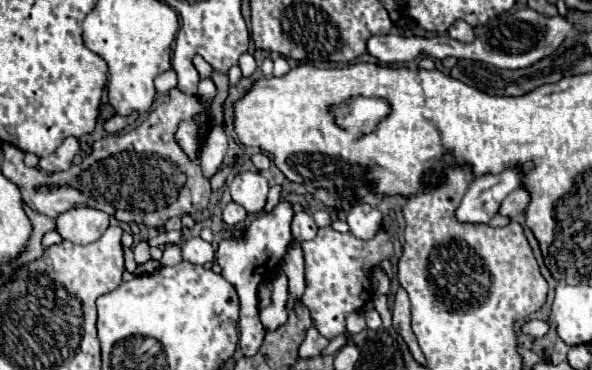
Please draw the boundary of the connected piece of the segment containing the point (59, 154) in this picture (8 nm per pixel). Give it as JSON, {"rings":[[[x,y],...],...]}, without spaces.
{"rings":[[[68,137],[52,155],[40,159],[38,167],[48,171],[48,173],[56,173],[56,171],[66,171],[72,165],[74,155],[80,151],[80,143],[76,137]]]}

